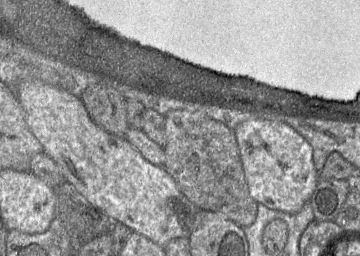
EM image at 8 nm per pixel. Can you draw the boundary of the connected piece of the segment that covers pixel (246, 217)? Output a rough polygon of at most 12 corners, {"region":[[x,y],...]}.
{"region":[[164,115],[163,167],[200,210],[251,225],[234,130]]}

